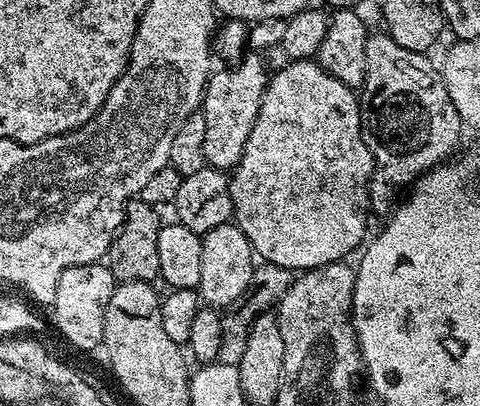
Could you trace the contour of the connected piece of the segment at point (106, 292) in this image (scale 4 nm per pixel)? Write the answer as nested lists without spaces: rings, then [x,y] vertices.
[[[105,263],[85,264],[66,268],[60,274],[60,282],[56,282],[56,294],[52,311],[54,324],[58,332],[74,348],[82,352],[96,349],[102,342],[104,314],[108,310],[108,302],[112,298],[116,281]]]

